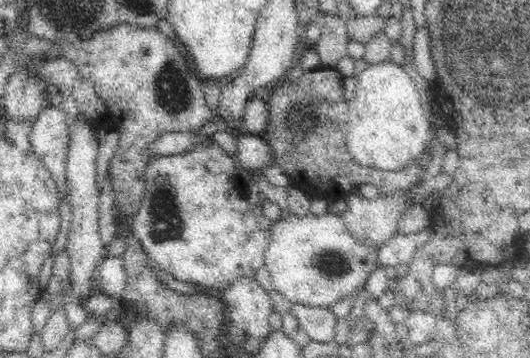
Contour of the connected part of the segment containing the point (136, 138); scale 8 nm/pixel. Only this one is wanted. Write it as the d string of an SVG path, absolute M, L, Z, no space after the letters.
M121 22L112 29L98 32L97 36L93 36L93 39L85 40L85 42L78 44L78 48L79 51L77 60L75 61L75 66L77 67L79 78L84 80L87 84L89 84L89 86L92 86L94 91L97 93L97 96L104 101L107 107L109 107L109 110L112 111L112 114L107 116L108 121L110 121L109 126L113 126L120 132L119 147L109 162L110 178L114 180L112 182L112 184L114 184L112 187L114 188L115 206L118 209L117 217L124 216L124 218L130 218L133 217L133 214L138 210L139 202L141 202L141 196L143 196L143 192L145 190L143 172L145 172L145 166L151 161L147 159L147 155L145 155L145 148L147 148L151 142L155 142L155 140L157 140L157 138L159 138L162 134L169 135L170 133L185 133L187 130L195 130L211 120L211 118L215 116L215 113L214 111L209 111L209 107L207 103L205 103L203 90L201 89L201 80L197 78L196 74L191 72L189 64L185 64L185 52L181 52L181 48L177 48L177 44L173 44L173 40L171 40L167 35L163 35L158 26L139 28L138 26Z

